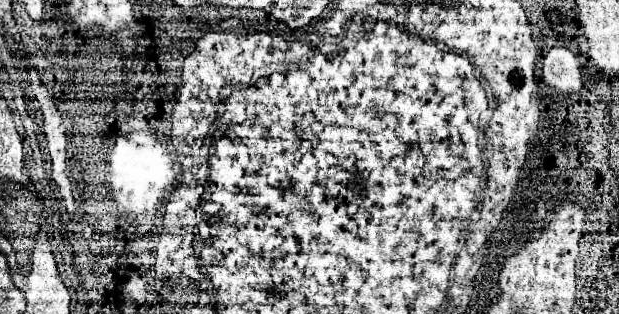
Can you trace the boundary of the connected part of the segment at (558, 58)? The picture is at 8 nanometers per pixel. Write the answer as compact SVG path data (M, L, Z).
M553 46L543 58L543 82L553 88L553 94L579 94L583 90L579 58L565 46Z

